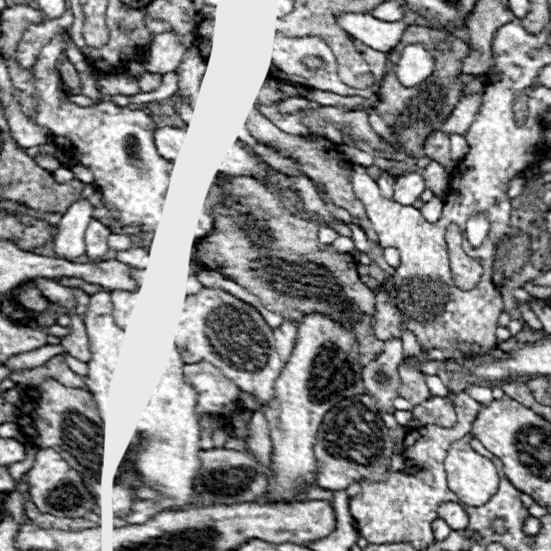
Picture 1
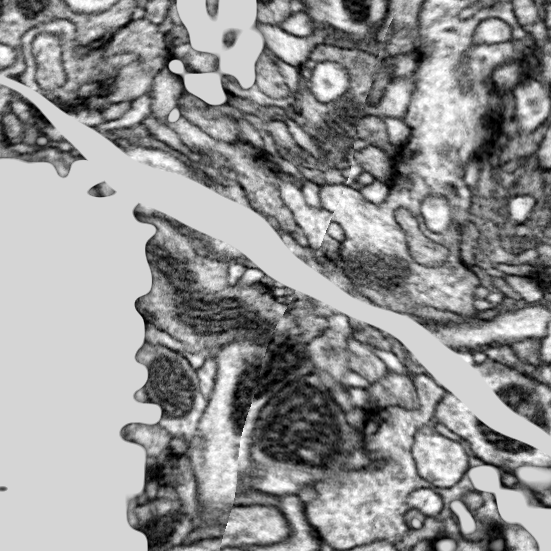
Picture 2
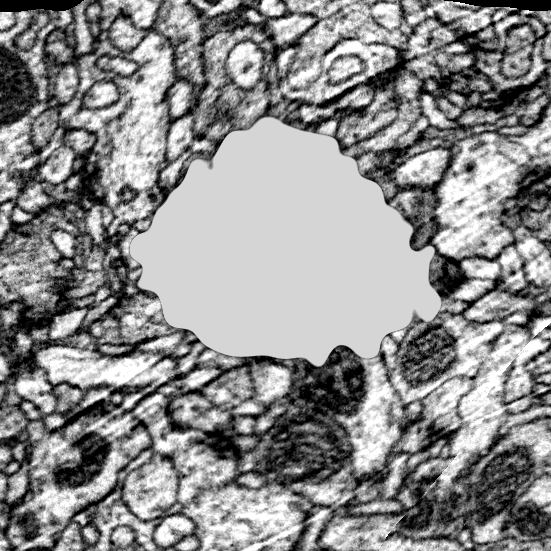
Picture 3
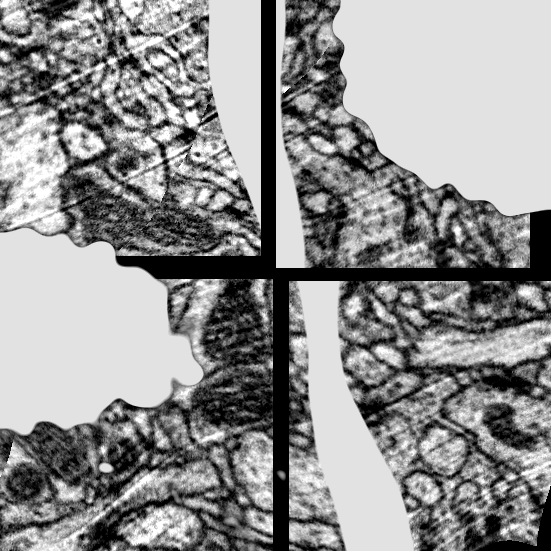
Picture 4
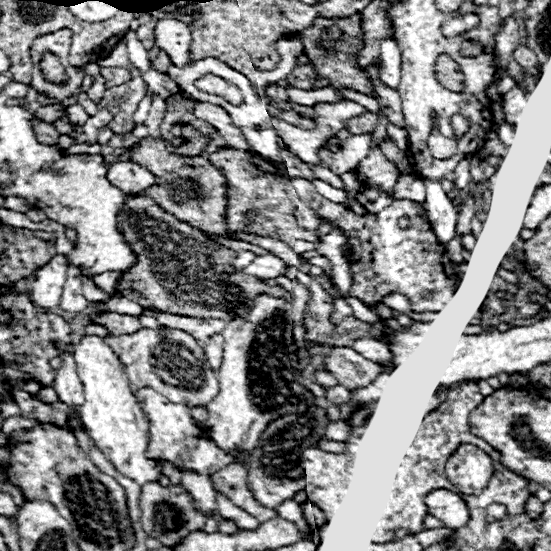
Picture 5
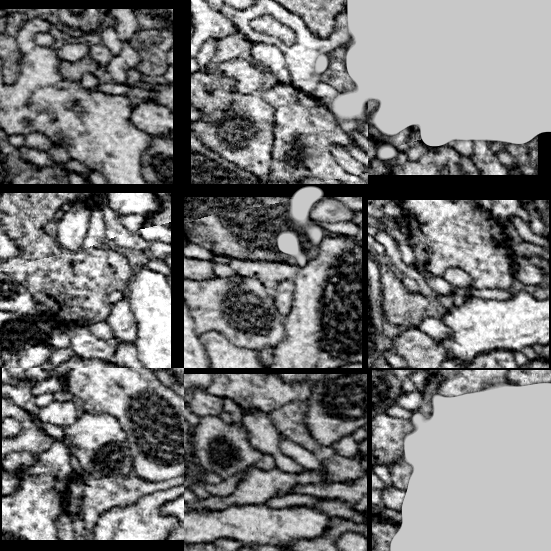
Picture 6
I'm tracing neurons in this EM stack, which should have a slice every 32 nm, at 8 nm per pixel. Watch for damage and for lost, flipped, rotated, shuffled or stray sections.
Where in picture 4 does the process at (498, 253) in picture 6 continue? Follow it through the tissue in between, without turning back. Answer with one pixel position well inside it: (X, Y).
(376, 224)

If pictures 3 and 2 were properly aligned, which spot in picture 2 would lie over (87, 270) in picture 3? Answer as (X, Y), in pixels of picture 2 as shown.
(495, 238)

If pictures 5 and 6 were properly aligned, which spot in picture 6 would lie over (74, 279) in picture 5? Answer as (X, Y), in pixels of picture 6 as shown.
(99, 222)

